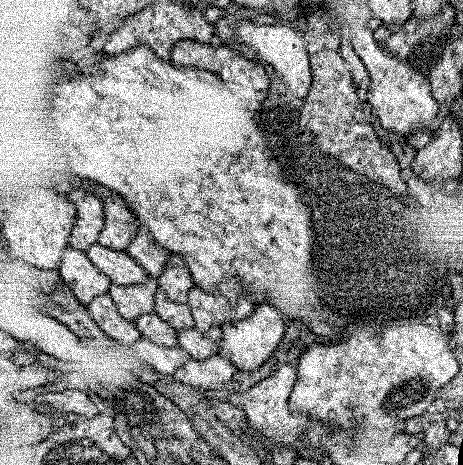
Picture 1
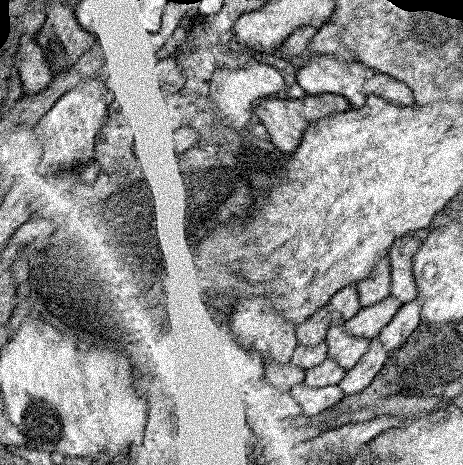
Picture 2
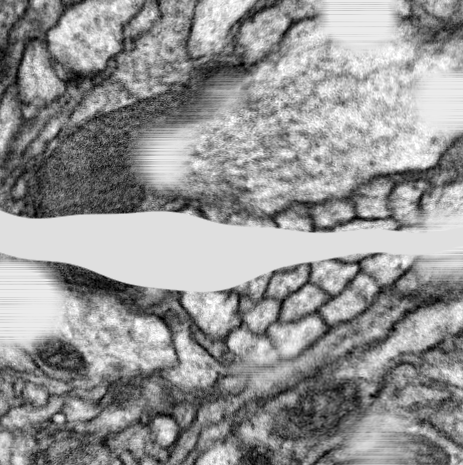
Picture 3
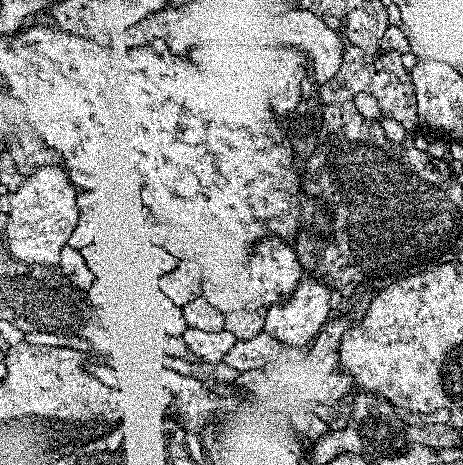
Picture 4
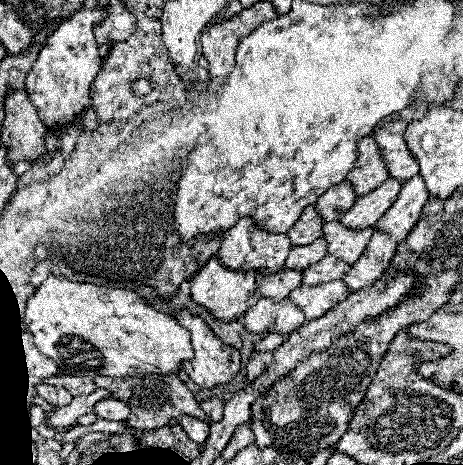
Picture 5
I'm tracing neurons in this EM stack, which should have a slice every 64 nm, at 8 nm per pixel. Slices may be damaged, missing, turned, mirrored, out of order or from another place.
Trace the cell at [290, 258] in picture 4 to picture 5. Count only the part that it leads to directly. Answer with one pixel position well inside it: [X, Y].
[245, 246]

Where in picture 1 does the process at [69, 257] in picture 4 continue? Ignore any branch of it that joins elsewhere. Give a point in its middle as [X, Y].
[77, 274]

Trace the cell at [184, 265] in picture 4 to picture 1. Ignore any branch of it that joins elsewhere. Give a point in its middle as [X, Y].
[130, 302]

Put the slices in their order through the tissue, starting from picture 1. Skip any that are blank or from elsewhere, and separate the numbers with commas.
1, 3, 5, 2, 4

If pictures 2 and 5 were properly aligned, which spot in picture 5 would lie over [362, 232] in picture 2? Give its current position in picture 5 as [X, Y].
[334, 132]

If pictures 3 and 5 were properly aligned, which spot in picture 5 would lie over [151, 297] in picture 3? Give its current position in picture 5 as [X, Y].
[164, 296]

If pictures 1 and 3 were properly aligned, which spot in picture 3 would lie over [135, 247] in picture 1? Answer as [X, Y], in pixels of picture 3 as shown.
[346, 212]

